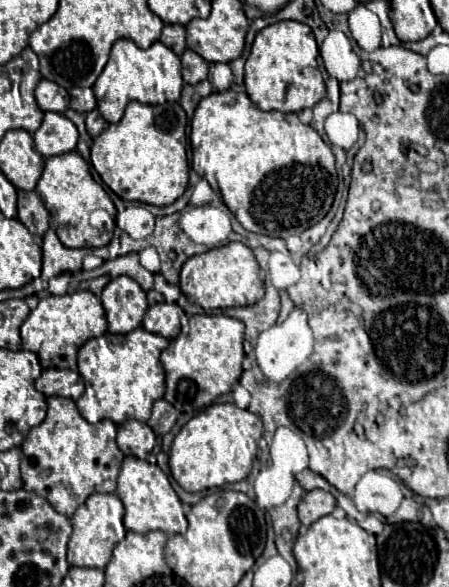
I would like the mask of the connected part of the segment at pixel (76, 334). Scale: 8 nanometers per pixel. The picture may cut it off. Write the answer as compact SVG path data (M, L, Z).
M77 290L63 296L47 296L21 326L23 348L39 356L41 368L71 368L77 370L77 352L89 340L107 332L107 318L101 300L89 290Z

